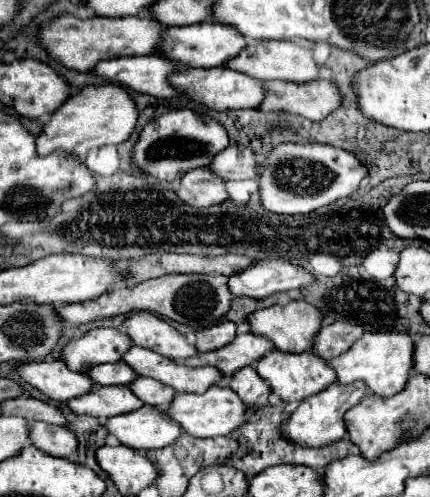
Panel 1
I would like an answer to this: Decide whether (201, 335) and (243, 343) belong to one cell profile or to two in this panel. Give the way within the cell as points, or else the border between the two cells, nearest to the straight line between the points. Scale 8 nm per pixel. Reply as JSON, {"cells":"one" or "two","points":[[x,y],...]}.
{"cells":"two","points":[[199,353],[212,352],[212,350],[219,350],[221,347],[231,344],[234,341],[234,338],[236,338],[237,334]]}

